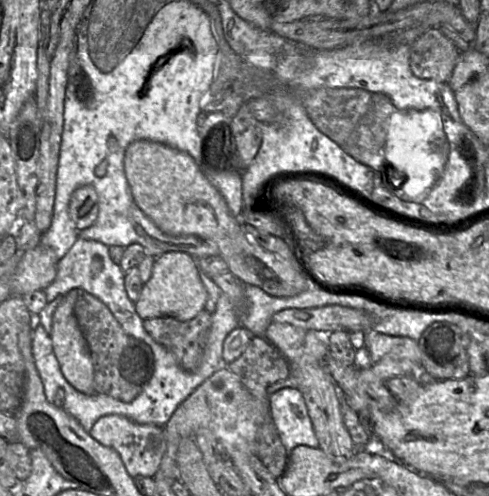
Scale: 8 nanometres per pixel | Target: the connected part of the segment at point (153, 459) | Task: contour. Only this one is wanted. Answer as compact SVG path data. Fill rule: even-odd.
M106 415L99 418L89 434L97 442L114 449L119 454L128 474L133 479L138 477L154 478L166 453L167 441L163 427L138 424L120 415Z

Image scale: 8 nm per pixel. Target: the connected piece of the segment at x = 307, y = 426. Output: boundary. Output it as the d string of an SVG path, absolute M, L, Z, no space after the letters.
M285 387L271 393L269 410L287 458L300 445L319 448L305 399L298 389Z

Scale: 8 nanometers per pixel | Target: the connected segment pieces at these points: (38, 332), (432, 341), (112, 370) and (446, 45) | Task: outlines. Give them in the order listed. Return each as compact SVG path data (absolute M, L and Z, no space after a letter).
M41 323L33 331L32 354L37 371L44 386L47 401L53 403L58 388L64 392L64 402L67 402L69 392L76 392L61 373L59 363L53 352L52 341Z
M435 322L423 332L419 338L420 365L426 376L436 381L449 379L464 379L469 372L469 357L467 348L471 335L452 323Z
M72 289L64 297L74 299L74 314L88 344L94 367L94 391L125 403L132 402L150 382L155 369L151 347L127 335L109 308L82 289Z
M439 28L430 29L411 45L410 66L419 79L447 83L461 52Z

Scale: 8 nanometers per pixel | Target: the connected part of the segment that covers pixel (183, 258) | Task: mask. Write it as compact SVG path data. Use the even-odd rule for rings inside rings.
M168 252L155 257L150 279L144 283L135 302L137 314L143 319L172 317L189 321L205 309L207 291L200 278L197 259L185 252Z

